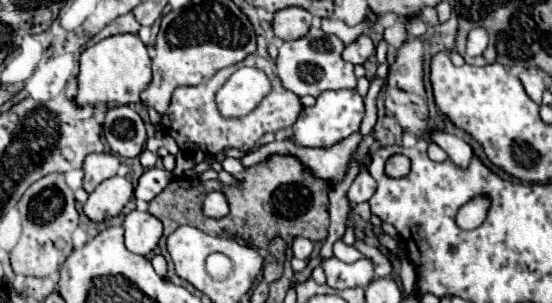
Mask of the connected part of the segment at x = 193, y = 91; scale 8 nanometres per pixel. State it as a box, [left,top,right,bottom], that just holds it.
[160,55,302,153]

